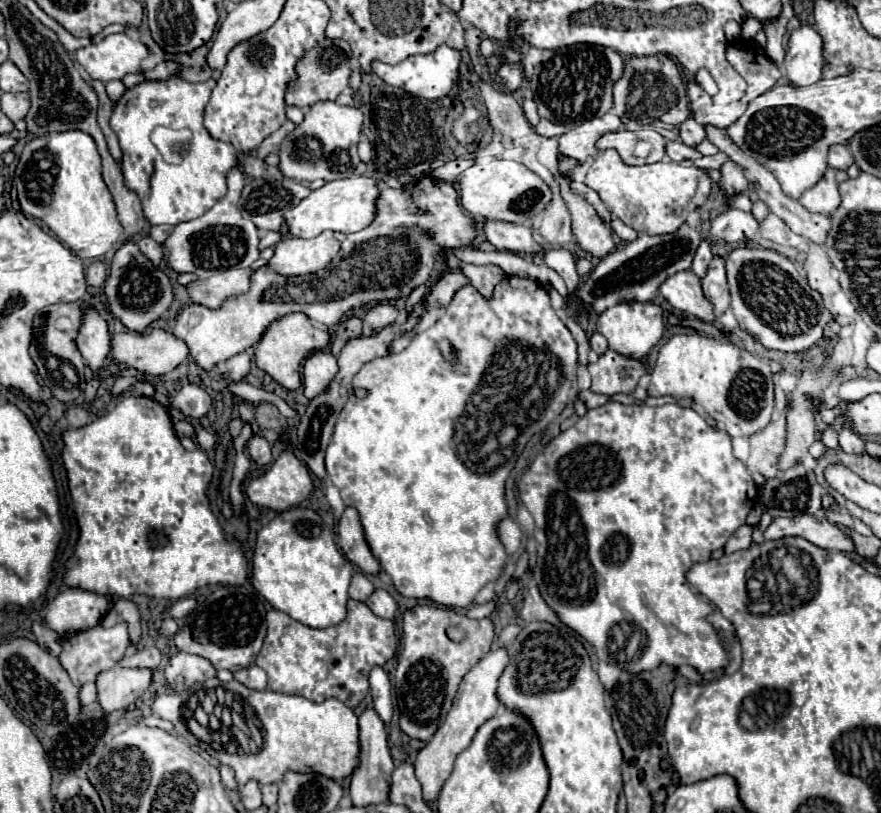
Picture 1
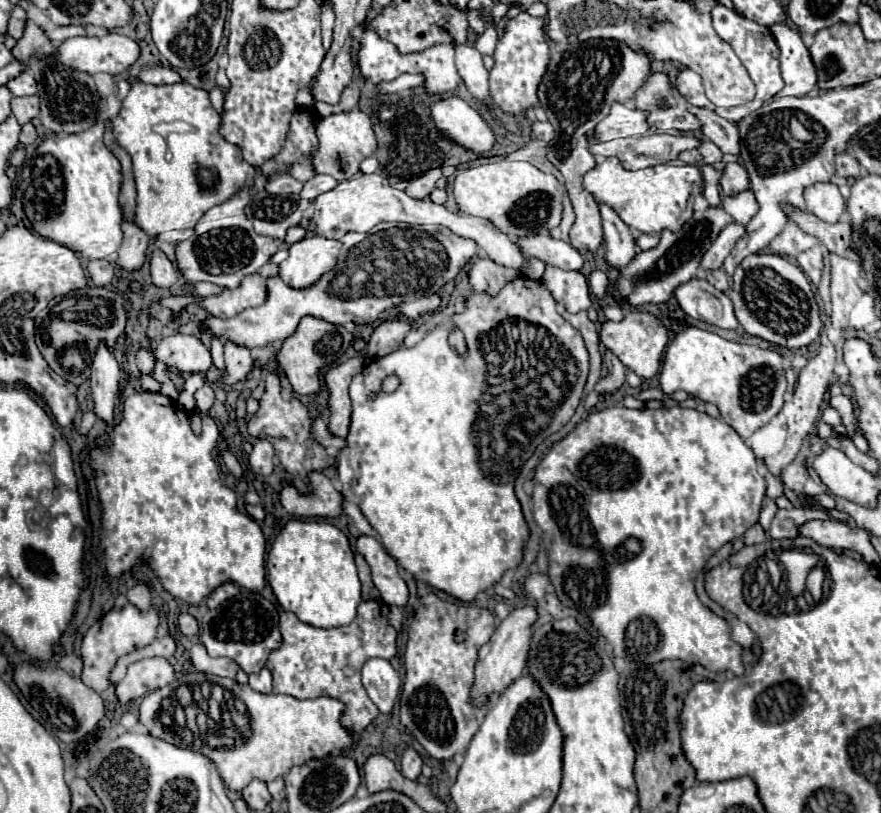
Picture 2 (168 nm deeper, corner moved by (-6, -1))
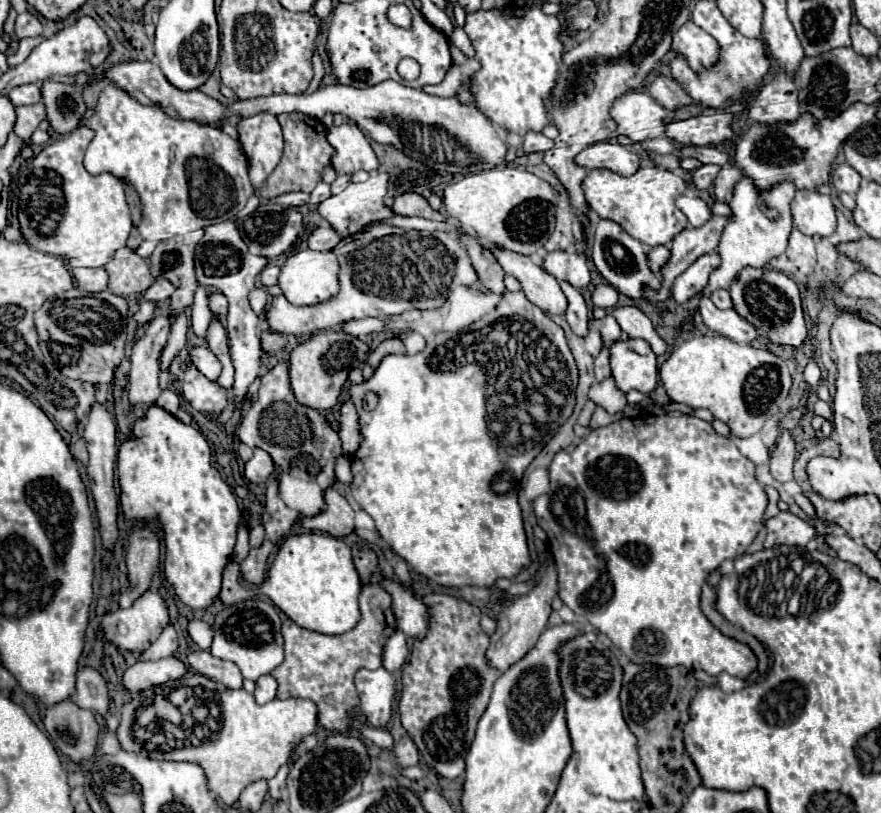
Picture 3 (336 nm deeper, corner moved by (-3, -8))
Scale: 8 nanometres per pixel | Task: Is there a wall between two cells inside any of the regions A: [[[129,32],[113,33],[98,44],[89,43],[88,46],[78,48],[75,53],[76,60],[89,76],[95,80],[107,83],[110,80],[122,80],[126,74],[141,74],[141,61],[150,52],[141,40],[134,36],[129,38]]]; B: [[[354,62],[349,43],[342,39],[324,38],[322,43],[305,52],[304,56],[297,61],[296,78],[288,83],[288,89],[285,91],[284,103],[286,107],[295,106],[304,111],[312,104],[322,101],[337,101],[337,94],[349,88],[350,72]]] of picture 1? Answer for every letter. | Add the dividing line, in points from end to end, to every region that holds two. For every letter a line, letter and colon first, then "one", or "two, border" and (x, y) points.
A: one
B: one

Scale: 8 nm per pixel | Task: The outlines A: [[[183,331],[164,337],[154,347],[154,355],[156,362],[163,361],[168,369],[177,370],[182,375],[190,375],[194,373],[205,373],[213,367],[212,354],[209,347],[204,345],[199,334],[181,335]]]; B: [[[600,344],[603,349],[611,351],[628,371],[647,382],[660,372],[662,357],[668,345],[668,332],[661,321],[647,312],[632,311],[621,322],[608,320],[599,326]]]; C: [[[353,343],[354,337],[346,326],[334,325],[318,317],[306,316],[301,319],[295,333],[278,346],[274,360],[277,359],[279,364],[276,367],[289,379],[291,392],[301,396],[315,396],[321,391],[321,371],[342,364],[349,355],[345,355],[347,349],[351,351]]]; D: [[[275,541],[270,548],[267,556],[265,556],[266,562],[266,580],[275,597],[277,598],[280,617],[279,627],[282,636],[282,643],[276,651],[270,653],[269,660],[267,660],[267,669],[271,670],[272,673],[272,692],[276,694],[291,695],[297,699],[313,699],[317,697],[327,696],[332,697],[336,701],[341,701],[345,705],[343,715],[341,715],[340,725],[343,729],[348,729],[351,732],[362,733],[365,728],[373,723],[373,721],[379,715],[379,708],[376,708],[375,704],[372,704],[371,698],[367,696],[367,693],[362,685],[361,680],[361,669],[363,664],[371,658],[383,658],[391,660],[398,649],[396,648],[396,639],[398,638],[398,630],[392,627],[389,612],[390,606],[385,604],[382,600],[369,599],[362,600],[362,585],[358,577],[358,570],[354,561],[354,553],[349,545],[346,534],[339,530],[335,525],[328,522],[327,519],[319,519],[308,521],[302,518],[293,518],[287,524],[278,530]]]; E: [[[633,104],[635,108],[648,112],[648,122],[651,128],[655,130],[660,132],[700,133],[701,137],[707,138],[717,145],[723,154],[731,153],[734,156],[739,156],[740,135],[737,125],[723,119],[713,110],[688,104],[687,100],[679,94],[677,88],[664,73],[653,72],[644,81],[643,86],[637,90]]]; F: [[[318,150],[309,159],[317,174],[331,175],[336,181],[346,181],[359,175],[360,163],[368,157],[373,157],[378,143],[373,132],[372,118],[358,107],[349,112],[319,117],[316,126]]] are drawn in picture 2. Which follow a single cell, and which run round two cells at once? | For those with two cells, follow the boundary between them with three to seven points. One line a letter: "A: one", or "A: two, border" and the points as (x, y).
A: one
B: one
C: one
D: two, border (361, 599), (352, 621), (328, 628), (304, 622), (291, 611), (281, 611)
E: two, border (688, 104), (687, 109), (697, 117), (701, 124), (699, 132)
F: one

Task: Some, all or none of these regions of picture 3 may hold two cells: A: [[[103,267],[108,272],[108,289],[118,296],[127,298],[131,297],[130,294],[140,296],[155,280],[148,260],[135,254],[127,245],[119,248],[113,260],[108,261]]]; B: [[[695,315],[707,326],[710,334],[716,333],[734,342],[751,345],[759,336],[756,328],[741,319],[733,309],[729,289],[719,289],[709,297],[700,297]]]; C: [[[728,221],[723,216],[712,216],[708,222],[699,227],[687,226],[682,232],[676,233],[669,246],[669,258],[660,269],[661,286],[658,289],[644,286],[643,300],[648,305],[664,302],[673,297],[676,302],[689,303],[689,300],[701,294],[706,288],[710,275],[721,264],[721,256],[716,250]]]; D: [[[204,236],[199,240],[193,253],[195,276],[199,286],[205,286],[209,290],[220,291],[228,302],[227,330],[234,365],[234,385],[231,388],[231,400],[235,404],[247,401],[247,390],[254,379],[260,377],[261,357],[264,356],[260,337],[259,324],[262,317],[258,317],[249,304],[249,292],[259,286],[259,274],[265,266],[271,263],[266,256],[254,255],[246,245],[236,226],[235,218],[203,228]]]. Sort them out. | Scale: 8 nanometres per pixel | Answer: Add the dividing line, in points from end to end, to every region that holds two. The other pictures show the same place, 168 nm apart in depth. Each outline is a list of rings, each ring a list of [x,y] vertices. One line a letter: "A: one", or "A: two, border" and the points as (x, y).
A: one
B: two, border (709, 297), (718, 307), (732, 308)
C: two, border (715, 250), (700, 255), (673, 282), (670, 290), (671, 296)
D: one

